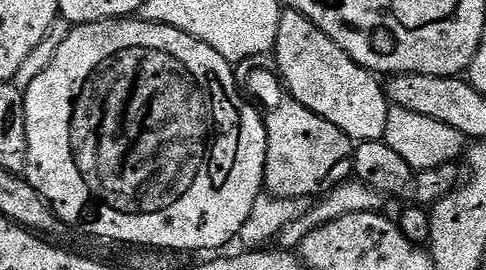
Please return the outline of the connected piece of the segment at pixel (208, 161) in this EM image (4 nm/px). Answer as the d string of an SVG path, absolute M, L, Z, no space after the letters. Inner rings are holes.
M137 16L108 18L102 22L82 22L74 25L70 29L67 40L63 40L63 44L59 44L59 52L55 52L55 60L51 60L51 64L47 64L47 68L37 79L31 80L31 84L23 93L25 96L25 119L27 120L27 164L23 177L26 182L31 184L31 188L35 188L35 192L39 192L39 196L43 196L49 201L50 208L56 212L59 220L64 222L66 227L73 229L74 226L75 229L82 230L85 234L94 234L97 238L110 238L113 242L130 242L133 248L152 248L166 252L178 252L177 250L213 250L209 252L217 252L220 251L217 250L220 246L227 245L232 238L234 241L240 235L243 224L247 224L247 216L251 216L251 207L254 206L257 197L263 193L265 157L267 156L267 132L265 131L264 117L260 113L257 115L258 107L241 94L231 63L223 56L219 56L219 52L215 52L215 48L195 40L195 36L191 36L179 28L171 28L158 22L147 22Z

